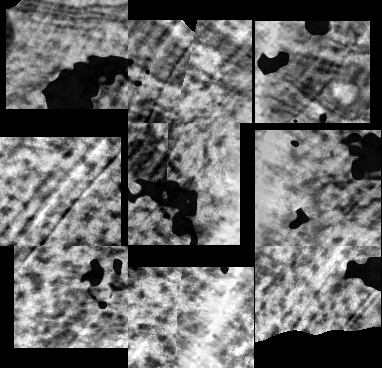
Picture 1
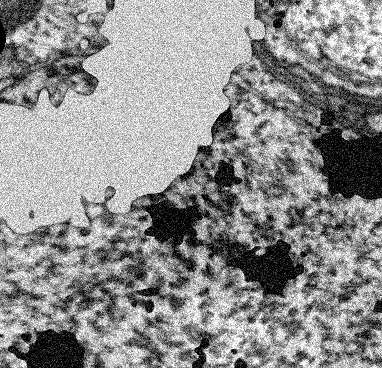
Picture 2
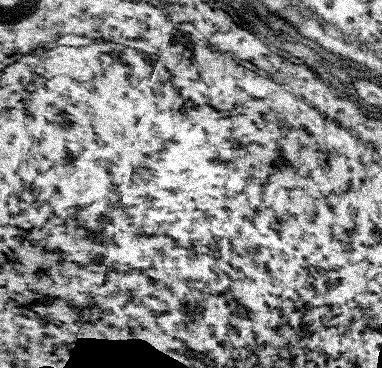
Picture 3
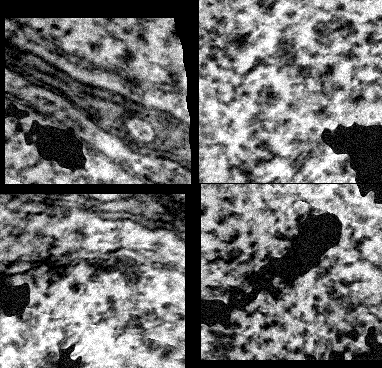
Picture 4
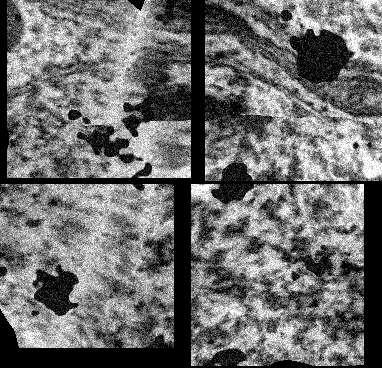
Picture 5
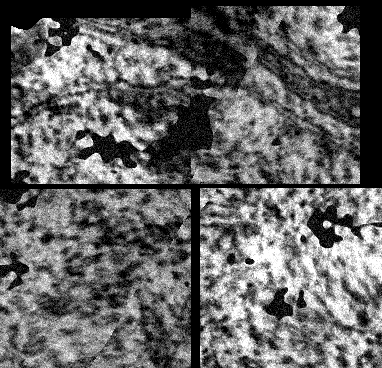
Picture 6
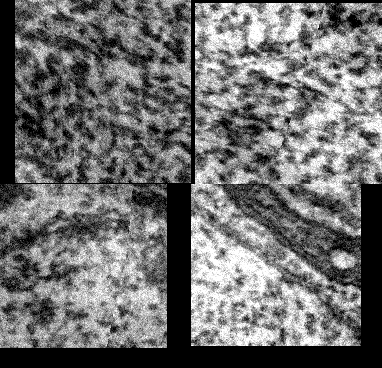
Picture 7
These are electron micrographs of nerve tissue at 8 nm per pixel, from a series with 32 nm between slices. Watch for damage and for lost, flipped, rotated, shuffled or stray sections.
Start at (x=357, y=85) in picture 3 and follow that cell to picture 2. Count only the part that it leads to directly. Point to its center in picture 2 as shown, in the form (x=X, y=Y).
(x=381, y=122)

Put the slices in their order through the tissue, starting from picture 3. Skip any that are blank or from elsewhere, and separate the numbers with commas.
3, 4, 7, 1, 2, 6, 5

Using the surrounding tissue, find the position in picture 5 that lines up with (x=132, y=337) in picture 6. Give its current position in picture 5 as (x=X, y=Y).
(x=126, y=342)

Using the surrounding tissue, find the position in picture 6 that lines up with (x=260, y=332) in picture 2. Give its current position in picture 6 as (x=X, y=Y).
(x=258, y=317)

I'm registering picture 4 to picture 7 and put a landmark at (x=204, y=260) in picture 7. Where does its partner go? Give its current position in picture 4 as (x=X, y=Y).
(x=178, y=313)

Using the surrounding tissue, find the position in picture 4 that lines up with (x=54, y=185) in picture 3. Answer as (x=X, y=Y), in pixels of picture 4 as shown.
(x=254, y=31)

